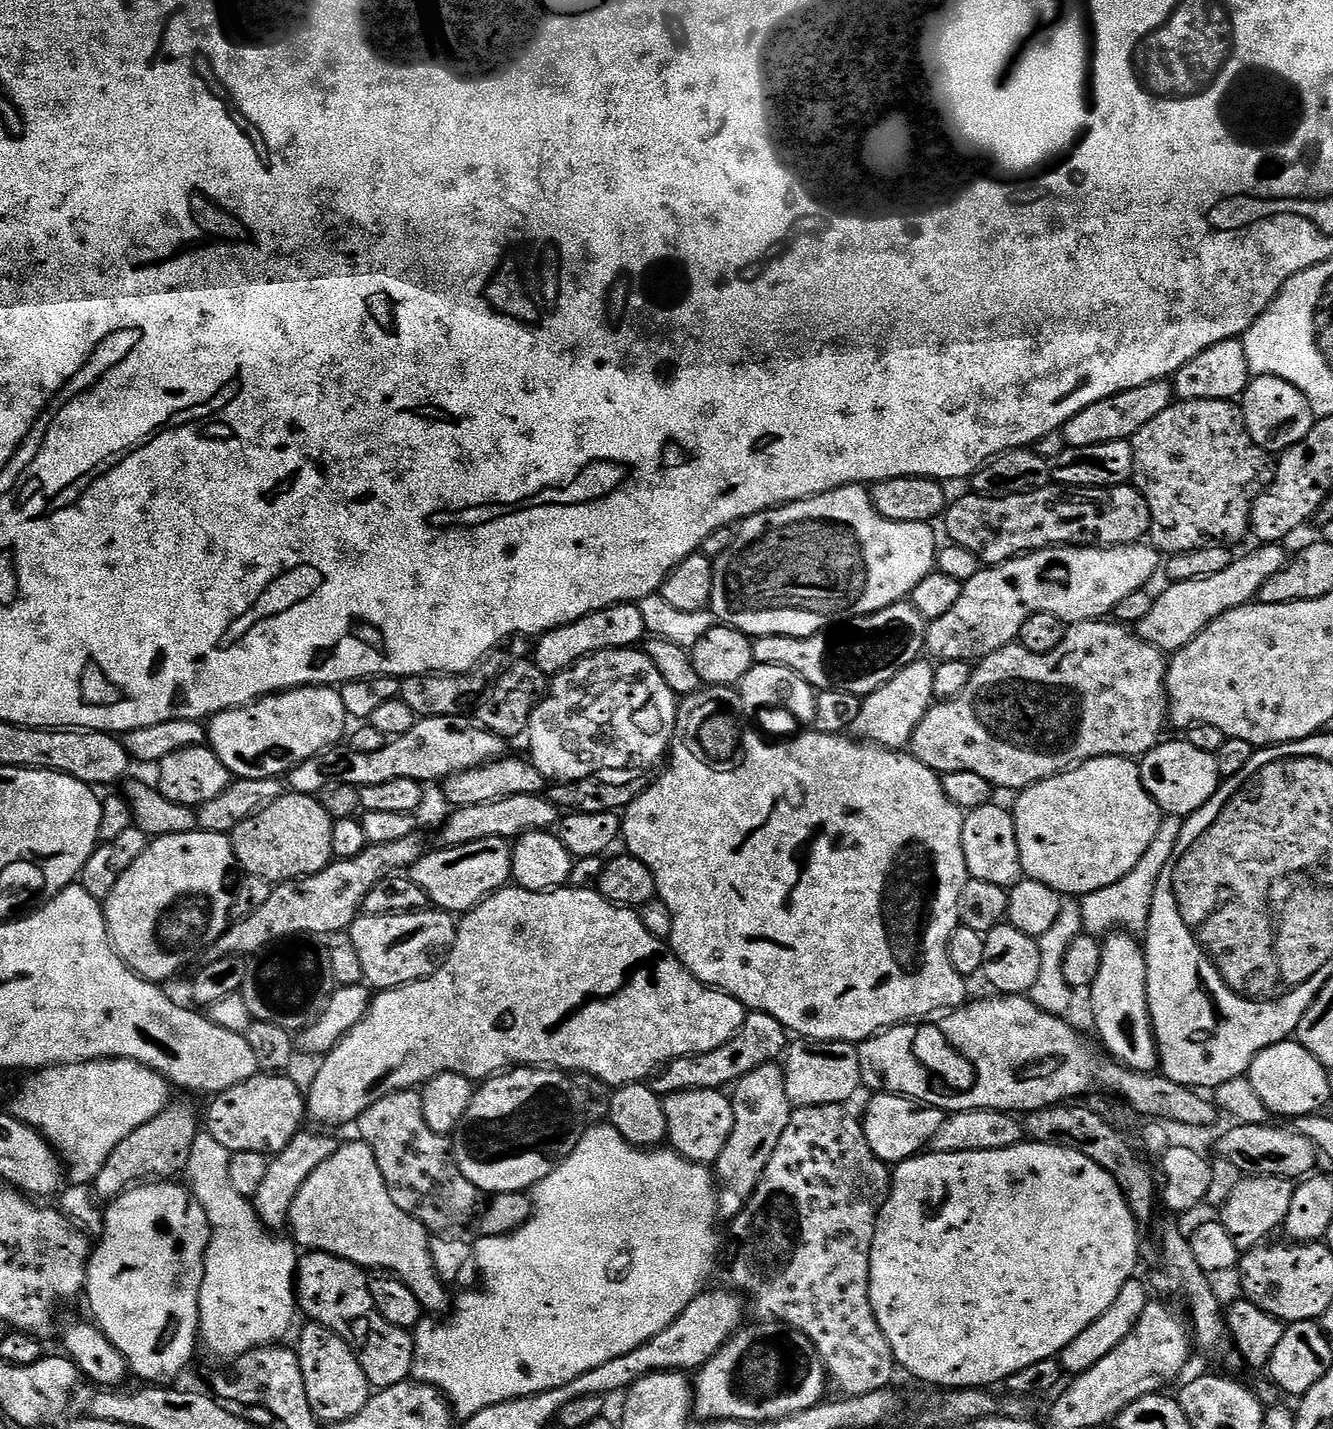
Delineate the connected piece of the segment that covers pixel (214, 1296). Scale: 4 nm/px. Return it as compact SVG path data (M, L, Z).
M206 1130L196 1133L194 1146L190 1150L190 1162L186 1169L187 1183L196 1201L206 1210L206 1218L212 1227L212 1240L204 1255L204 1277L200 1291L200 1335L199 1343L204 1344L225 1362L246 1354L255 1348L275 1345L288 1332L292 1319L298 1316L298 1305L294 1291L298 1248L291 1239L279 1240L279 1235L270 1234L260 1221L249 1197L238 1194L230 1186L230 1158L232 1153L219 1144Z

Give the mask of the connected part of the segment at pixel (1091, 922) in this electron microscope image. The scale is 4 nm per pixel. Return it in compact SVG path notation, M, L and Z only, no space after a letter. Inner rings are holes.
M1164 816L1158 826L1158 834L1154 842L1150 842L1146 854L1138 861L1138 866L1126 874L1114 886L1106 886L1106 890L1094 890L1094 894L1086 894L1079 901L1082 910L1084 932L1089 936L1103 938L1114 932L1127 932L1129 934L1143 933L1148 926L1150 910L1154 902L1154 890L1162 870L1166 870L1166 862L1174 854L1174 846L1178 846L1178 838L1182 834L1184 820L1179 816Z

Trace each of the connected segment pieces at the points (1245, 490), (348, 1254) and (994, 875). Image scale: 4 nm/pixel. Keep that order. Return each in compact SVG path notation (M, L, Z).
M1176 400L1158 418L1146 422L1142 430L1133 436L1132 449L1134 450L1134 470L1132 471L1131 483L1146 498L1146 506L1150 506L1150 530L1148 536L1150 543L1157 552L1168 556L1177 556L1190 550L1208 548L1212 544L1223 544L1225 546L1236 546L1236 543L1250 532L1250 521L1252 518L1252 503L1258 499L1265 490L1272 485L1272 477L1276 475L1276 465L1273 453L1262 450L1250 438L1250 434L1244 425L1244 413L1233 401L1230 400Z
M359 1138L353 1140L353 1144L341 1143L336 1153L326 1158L326 1162L322 1162L322 1166L318 1166L318 1170L314 1170L310 1178L306 1178L302 1190L298 1190L290 1217L291 1239L301 1249L309 1252L325 1252L356 1264L362 1269L376 1268L372 1270L391 1274L406 1285L410 1294L414 1294L414 1298L418 1298L425 1313L447 1313L450 1308L449 1289L441 1282L434 1270L428 1245L430 1239L428 1229L422 1226L422 1222L406 1214L406 1210L398 1210L398 1206L394 1206L394 1198L390 1198L390 1190L386 1190L386 1178L382 1178L382 1170L378 1170L378 1162L374 1162L374 1150L370 1150L370 1146L366 1146Z
M999 802L970 808L964 812L962 826L962 854L966 858L968 875L978 882L991 882L994 886L1009 889L1022 879L1024 871L1018 854L1016 818Z

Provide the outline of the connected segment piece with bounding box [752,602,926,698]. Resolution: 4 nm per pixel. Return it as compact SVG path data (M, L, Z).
M901 602L868 616L837 622L813 636L757 636L752 640L752 658L757 664L786 666L821 692L846 690L863 698L886 686L898 670L921 659L925 631L922 614L911 602Z

